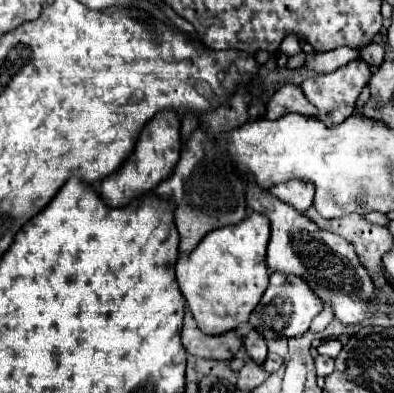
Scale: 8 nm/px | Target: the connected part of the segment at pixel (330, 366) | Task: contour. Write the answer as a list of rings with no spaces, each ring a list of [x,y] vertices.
[[[316,356],[314,362],[316,362],[318,376],[328,376],[328,374],[334,372],[334,360],[332,358],[328,358],[328,356]]]

